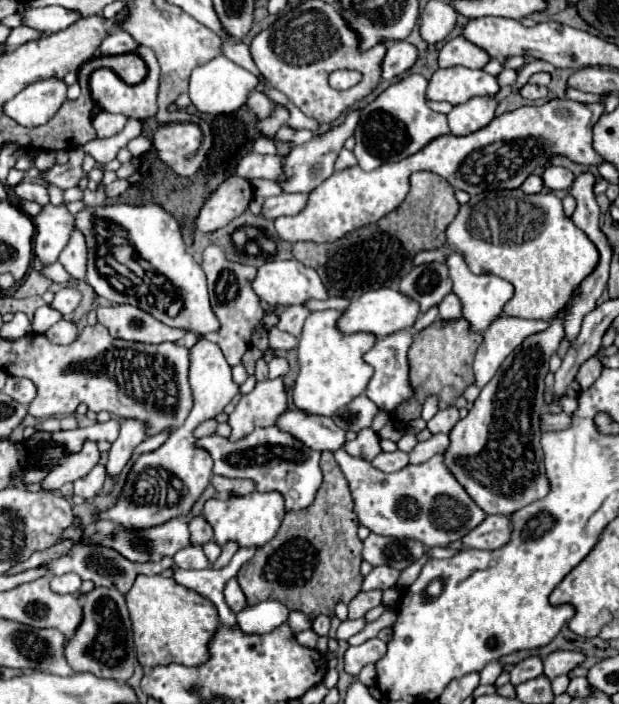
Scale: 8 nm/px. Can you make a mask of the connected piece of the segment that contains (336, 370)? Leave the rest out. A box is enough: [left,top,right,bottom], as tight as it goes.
[293,310,373,416]

